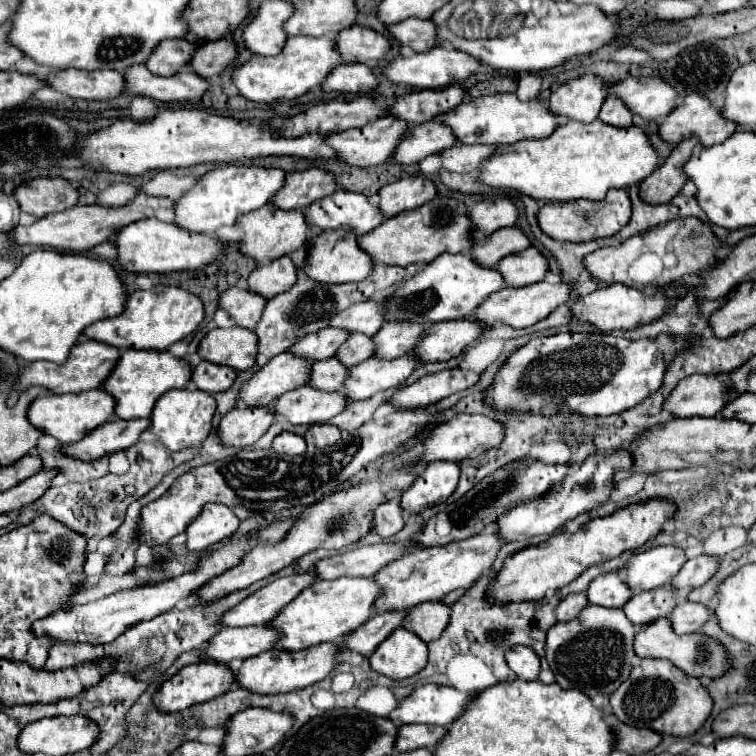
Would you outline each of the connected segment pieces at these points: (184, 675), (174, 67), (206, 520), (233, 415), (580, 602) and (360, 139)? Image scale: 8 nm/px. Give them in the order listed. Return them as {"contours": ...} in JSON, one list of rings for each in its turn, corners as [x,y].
{"contours":[[[[201,660],[197,664],[185,666],[173,678],[163,682],[163,686],[155,692],[153,698],[157,698],[157,706],[161,706],[161,710],[185,710],[197,702],[205,702],[209,698],[225,694],[233,684],[235,684],[235,674],[227,664],[215,660]]],[[[165,40],[149,56],[147,68],[157,76],[171,76],[185,68],[199,44],[189,40]]],[[[217,502],[203,506],[201,514],[187,526],[187,548],[191,552],[205,552],[211,546],[231,538],[239,528],[239,518],[235,512]]],[[[235,406],[221,418],[217,434],[223,446],[247,448],[253,446],[267,432],[273,420],[273,414],[269,414],[269,410],[265,408]]],[[[585,592],[581,594],[569,594],[567,598],[561,600],[561,604],[557,606],[557,620],[559,622],[567,622],[571,618],[577,618],[577,614],[587,606],[587,596]]],[[[381,116],[381,118],[365,124],[363,128],[351,128],[345,132],[329,134],[329,136],[325,136],[325,142],[327,142],[327,146],[331,146],[335,150],[337,160],[341,160],[349,166],[367,168],[367,166],[377,166],[377,164],[387,162],[393,156],[393,146],[397,146],[397,142],[401,140],[401,134],[405,134],[407,128],[409,128],[407,122],[397,122],[397,118]]]]}

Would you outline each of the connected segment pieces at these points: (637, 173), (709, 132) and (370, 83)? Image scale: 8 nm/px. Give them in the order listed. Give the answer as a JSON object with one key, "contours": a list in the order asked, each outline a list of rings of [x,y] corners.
{"contours":[[[[567,120],[557,126],[549,138],[521,140],[515,144],[497,146],[495,154],[481,162],[479,182],[489,188],[505,188],[519,192],[537,202],[569,202],[577,198],[605,198],[609,188],[625,188],[645,180],[657,168],[657,164],[657,152],[653,150],[641,128],[615,128],[607,126],[601,120],[593,120],[591,124]]],[[[689,94],[683,98],[683,104],[659,124],[659,138],[677,144],[689,136],[697,136],[699,144],[707,148],[725,142],[735,128],[737,126],[729,126],[729,122],[721,118],[721,112],[715,110],[707,98]]],[[[345,64],[333,70],[333,74],[325,80],[325,92],[355,92],[367,94],[377,90],[379,78],[373,68],[365,64]]]]}

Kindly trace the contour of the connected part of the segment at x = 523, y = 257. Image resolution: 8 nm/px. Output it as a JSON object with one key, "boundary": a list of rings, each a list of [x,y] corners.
{"boundary":[[[529,246],[523,252],[505,256],[495,268],[501,272],[507,286],[521,288],[543,280],[547,272],[547,260],[541,256],[541,252],[537,252],[537,248]]]}

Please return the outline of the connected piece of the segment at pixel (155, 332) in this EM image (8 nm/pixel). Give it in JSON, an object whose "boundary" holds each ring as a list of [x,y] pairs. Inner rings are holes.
{"boundary":[[[153,286],[151,290],[135,290],[127,296],[125,308],[119,316],[105,318],[85,328],[89,340],[97,340],[119,350],[167,350],[173,342],[187,338],[203,320],[203,306],[195,294],[181,290],[177,286]]]}

